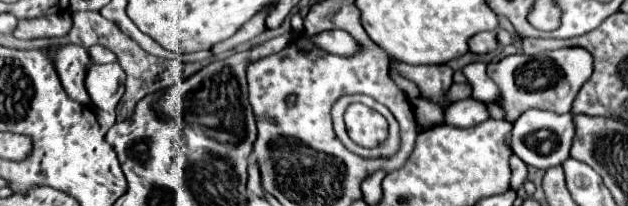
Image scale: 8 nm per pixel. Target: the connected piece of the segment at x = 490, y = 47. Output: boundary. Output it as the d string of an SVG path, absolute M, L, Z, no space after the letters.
M483 31L483 33L477 33L471 41L469 41L469 49L473 53L491 53L491 51L497 51L499 47L499 41L497 41L497 31Z

